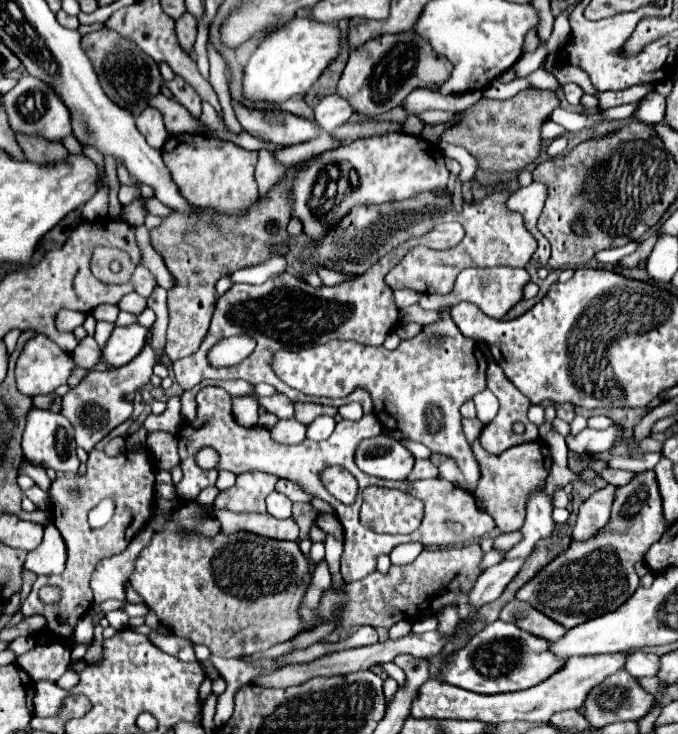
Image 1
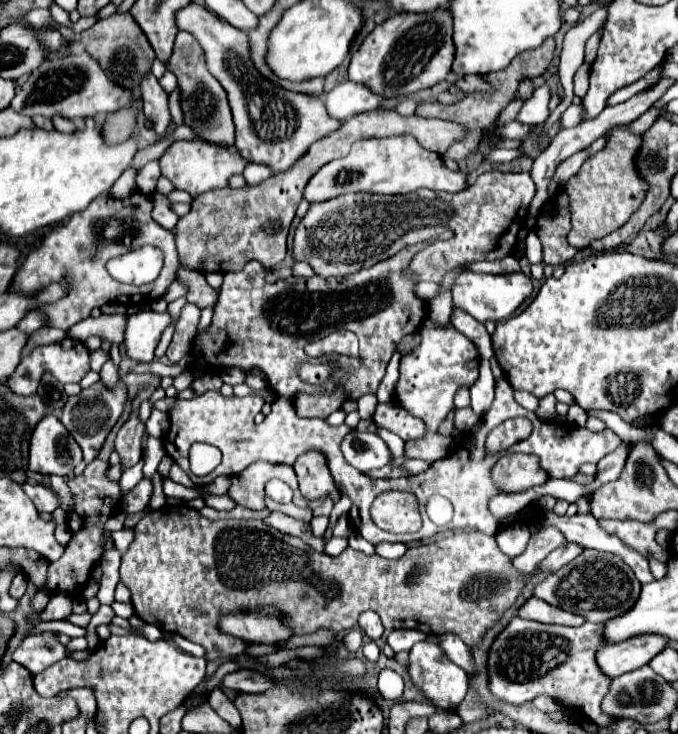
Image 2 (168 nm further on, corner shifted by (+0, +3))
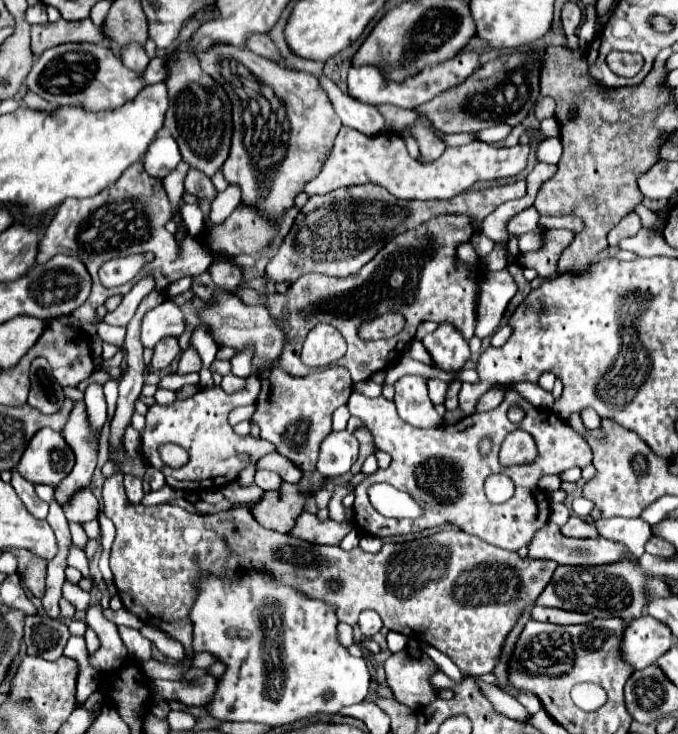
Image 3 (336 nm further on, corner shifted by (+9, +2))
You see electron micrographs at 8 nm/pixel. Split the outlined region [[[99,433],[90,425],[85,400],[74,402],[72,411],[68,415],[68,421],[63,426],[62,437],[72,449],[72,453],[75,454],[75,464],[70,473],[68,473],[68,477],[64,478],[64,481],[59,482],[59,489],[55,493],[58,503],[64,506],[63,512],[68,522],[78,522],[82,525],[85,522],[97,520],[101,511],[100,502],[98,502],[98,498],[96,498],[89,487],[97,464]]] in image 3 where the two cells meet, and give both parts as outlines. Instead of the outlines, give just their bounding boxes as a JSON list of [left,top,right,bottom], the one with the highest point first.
[[55,400,99,505],[63,487,101,525]]

